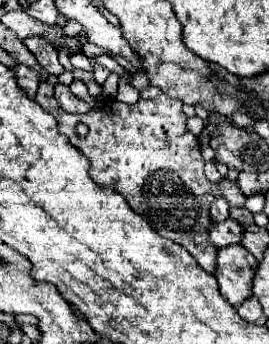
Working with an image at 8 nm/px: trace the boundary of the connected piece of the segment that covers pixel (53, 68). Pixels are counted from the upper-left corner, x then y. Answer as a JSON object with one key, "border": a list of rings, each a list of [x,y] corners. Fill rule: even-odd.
{"border":[[[28,37],[28,39],[24,39],[24,45],[34,53],[34,57],[44,67],[46,73],[60,75],[64,71],[64,67],[58,61],[58,51],[52,47],[52,43],[48,39],[44,39],[44,37]]]}

